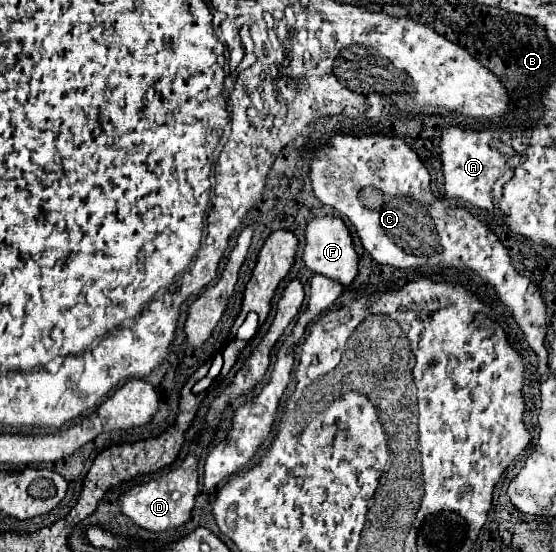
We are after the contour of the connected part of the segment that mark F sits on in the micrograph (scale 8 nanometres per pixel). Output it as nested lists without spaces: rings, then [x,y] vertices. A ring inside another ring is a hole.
[[[335,216],[315,218],[313,222],[309,222],[305,238],[307,238],[307,242],[305,242],[305,250],[303,250],[303,262],[307,264],[307,268],[313,270],[315,274],[323,274],[323,276],[343,284],[345,288],[351,286],[351,282],[357,278],[359,258],[357,258],[357,252],[353,246],[351,232],[345,226],[345,222]]]

